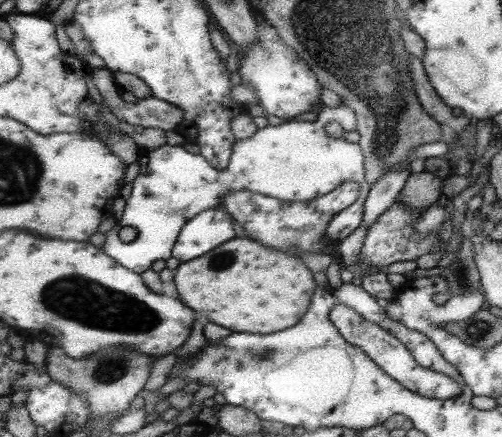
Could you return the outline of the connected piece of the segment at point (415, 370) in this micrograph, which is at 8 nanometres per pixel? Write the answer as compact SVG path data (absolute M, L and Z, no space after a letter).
M335 304L328 311L328 319L331 319L331 324L339 329L340 334L347 342L363 347L367 357L371 358L371 361L375 362L384 371L384 374L395 379L395 382L398 382L405 390L431 399L451 399L451 397L457 397L461 393L460 386L453 379L421 367L399 338L379 324L365 320L353 308L349 308L345 304Z

